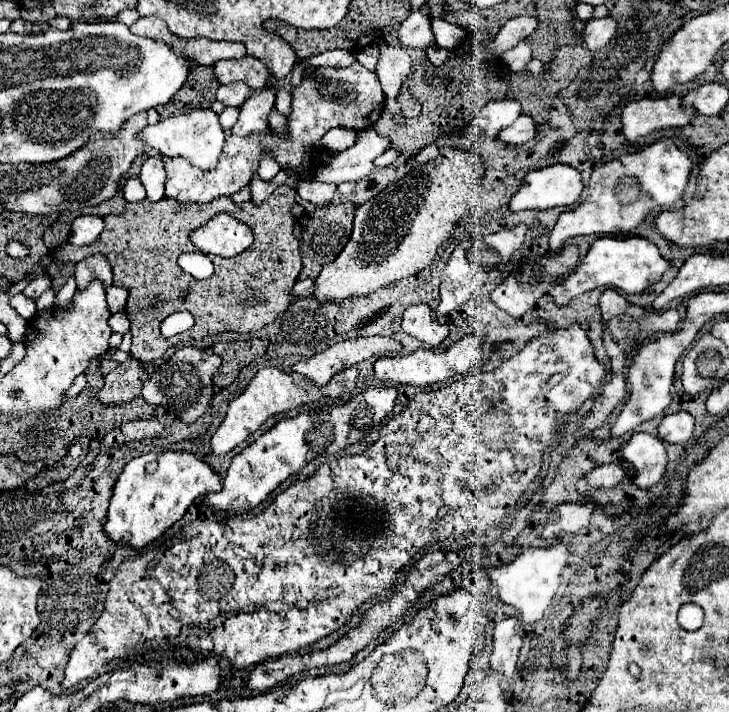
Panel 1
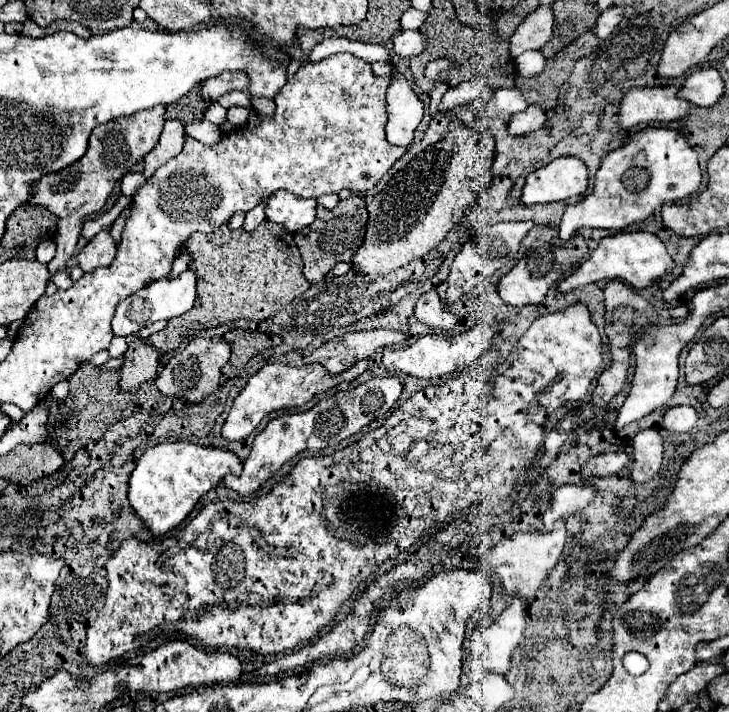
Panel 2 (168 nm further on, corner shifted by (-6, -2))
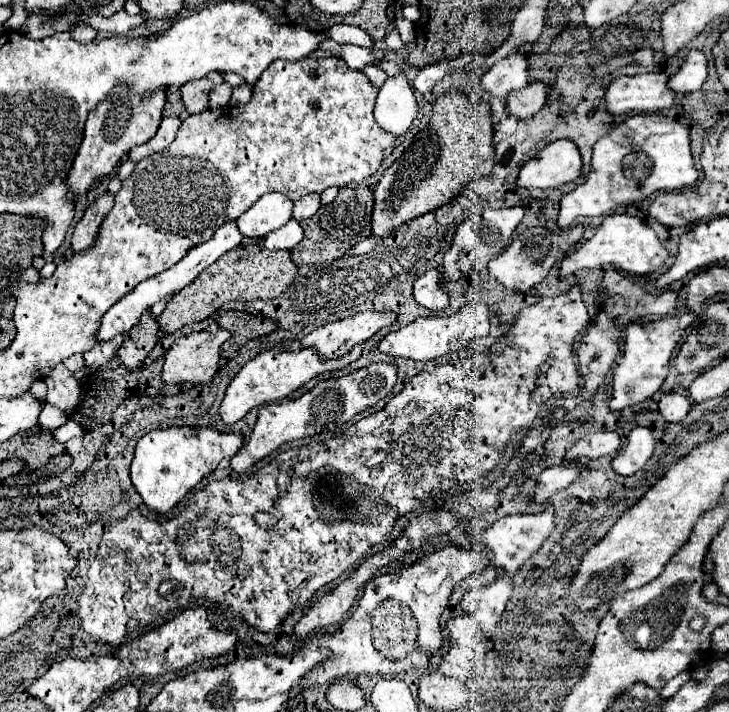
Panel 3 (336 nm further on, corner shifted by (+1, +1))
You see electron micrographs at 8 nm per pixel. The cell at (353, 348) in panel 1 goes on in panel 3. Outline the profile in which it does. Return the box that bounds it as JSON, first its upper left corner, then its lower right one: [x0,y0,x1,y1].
[301,312,397,360]

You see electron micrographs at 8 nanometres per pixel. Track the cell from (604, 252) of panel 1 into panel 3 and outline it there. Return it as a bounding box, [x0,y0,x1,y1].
[559,214,669,278]

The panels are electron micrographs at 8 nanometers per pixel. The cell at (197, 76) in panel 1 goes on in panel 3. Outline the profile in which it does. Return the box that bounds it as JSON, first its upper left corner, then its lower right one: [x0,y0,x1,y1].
[163,88,185,116]

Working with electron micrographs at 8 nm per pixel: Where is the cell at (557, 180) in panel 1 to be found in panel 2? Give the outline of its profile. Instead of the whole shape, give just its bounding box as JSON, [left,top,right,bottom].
[522,157,588,203]

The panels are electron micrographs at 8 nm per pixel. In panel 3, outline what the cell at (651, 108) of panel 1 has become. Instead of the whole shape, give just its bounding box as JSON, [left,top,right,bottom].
[605,72,675,114]

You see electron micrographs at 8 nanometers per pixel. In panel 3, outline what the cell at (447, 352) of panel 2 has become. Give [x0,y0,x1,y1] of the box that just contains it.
[379,302,489,362]

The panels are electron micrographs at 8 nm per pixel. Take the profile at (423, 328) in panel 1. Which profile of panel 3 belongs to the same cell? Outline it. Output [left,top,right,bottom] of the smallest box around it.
[413,270,449,312]

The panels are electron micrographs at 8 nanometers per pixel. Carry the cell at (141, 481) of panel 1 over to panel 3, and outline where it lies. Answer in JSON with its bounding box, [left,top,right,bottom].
[131,428,241,514]

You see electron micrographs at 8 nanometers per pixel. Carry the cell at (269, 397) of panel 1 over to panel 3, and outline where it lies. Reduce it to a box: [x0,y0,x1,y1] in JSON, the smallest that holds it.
[221,346,361,426]

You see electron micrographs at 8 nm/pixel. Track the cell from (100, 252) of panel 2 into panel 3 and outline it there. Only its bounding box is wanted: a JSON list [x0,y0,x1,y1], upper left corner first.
[71,192,113,252]

